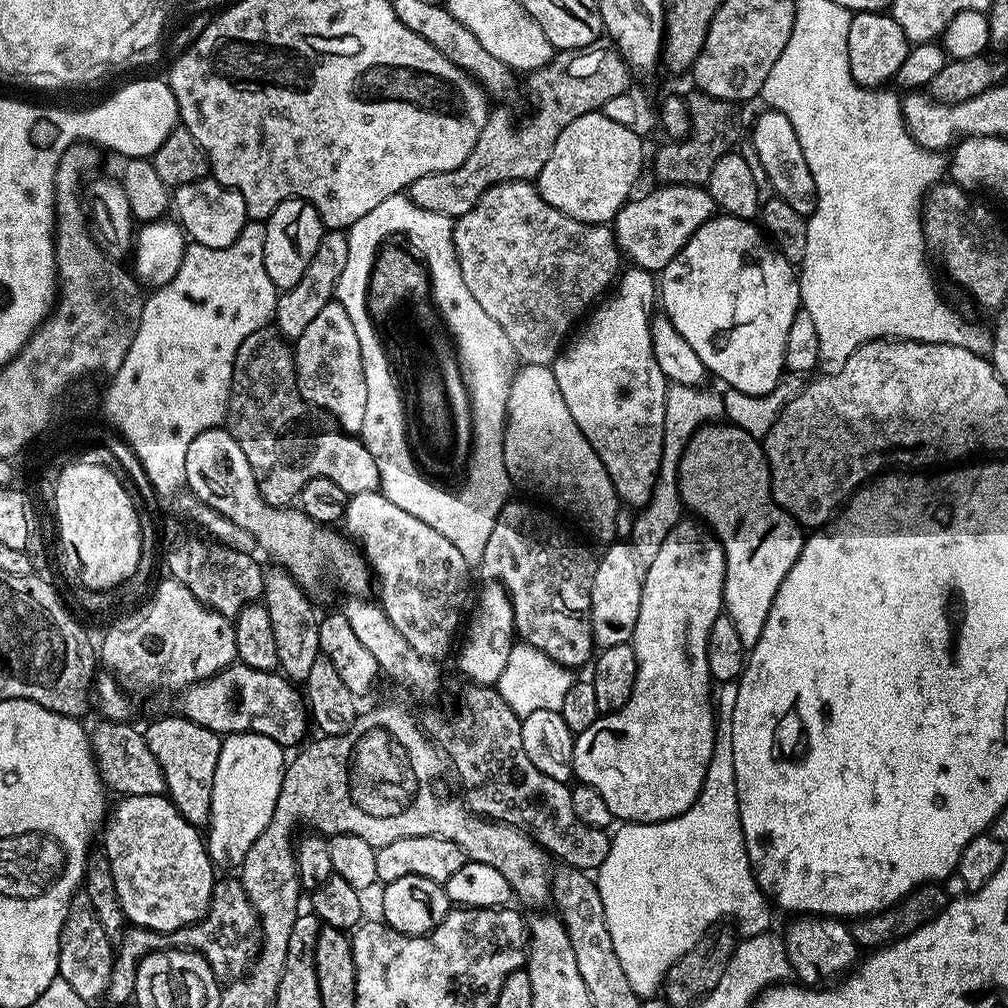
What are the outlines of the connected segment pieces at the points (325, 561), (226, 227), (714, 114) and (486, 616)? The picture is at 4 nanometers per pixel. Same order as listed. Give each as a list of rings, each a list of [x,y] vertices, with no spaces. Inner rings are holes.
[[[227,427],[206,430],[198,434],[194,442],[190,442],[190,450],[186,453],[186,478],[191,495],[198,497],[218,514],[230,518],[234,526],[242,526],[242,530],[255,536],[259,551],[273,556],[276,559],[273,561],[285,568],[301,588],[312,590],[323,578],[326,568],[336,568],[336,584],[345,588],[345,593],[367,593],[370,572],[363,555],[339,531],[332,532],[336,530],[316,524],[299,507],[276,508],[265,502],[256,485],[250,462],[246,462],[244,448],[234,442]]]
[[[211,178],[175,188],[172,192],[171,207],[187,239],[193,244],[211,248],[230,246],[242,234],[245,224],[249,223],[246,202],[242,202],[242,194],[238,194],[232,188],[222,186],[217,180]]]
[[[692,90],[692,93],[687,93],[686,96],[687,102],[688,102],[688,118],[690,121],[690,127],[688,129],[688,138],[687,140],[674,140],[671,142],[664,142],[664,145],[661,146],[660,149],[656,152],[656,157],[651,157],[650,160],[650,168],[653,168],[654,171],[656,171],[656,176],[661,185],[666,184],[698,184],[701,186],[707,185],[709,181],[712,179],[712,171],[714,170],[714,162],[718,162],[718,158],[722,158],[727,154],[728,152],[733,151],[737,147],[736,143],[740,140],[740,124],[738,121],[736,121],[736,112],[734,109],[733,101],[730,100],[719,100],[718,98],[714,98],[710,94],[706,94],[705,92],[699,91],[699,90]]]
[[[488,582],[483,585],[480,597],[476,600],[476,609],[472,617],[467,617],[468,629],[463,629],[464,645],[460,648],[460,672],[476,686],[494,686],[506,668],[506,662],[510,658],[514,647],[514,637],[517,635],[514,622],[514,610],[512,600],[508,597],[508,591],[499,582]]]

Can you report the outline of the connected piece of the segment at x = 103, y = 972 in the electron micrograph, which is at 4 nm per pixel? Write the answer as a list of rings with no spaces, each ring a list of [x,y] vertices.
[[[81,890],[70,902],[70,910],[62,926],[59,979],[70,982],[70,987],[78,994],[78,998],[95,1002],[107,991],[113,959],[113,941],[109,940],[106,930],[102,930],[102,922],[98,922],[98,914],[94,914],[94,906],[91,905],[87,892]]]

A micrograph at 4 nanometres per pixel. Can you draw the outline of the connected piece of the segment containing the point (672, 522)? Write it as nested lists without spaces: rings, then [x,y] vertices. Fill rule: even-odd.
[[[669,383],[666,398],[666,410],[663,412],[662,462],[652,496],[643,508],[635,513],[636,521],[632,524],[630,543],[641,565],[654,562],[654,554],[662,546],[662,541],[670,530],[682,519],[682,501],[680,498],[679,469],[681,455],[690,438],[703,427],[703,424],[719,421],[723,416],[724,402],[714,392],[702,386],[686,386]]]

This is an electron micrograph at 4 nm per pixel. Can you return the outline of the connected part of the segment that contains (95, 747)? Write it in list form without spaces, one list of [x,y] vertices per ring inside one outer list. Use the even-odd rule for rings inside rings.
[[[123,720],[99,721],[96,729],[91,729],[92,757],[96,759],[96,769],[104,781],[105,789],[112,788],[121,797],[141,796],[142,794],[165,795],[162,766],[158,766],[158,758],[150,754],[150,746],[144,741],[143,731],[136,732],[135,723]]]

